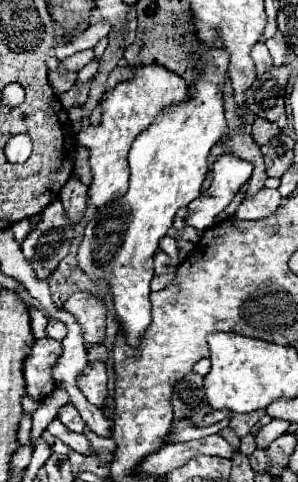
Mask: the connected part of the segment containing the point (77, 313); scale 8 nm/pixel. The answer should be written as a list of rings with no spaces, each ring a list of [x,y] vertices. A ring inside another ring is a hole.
[[[73,294],[63,308],[75,316],[83,330],[85,348],[103,344],[105,340],[105,308],[103,302],[91,294]]]

